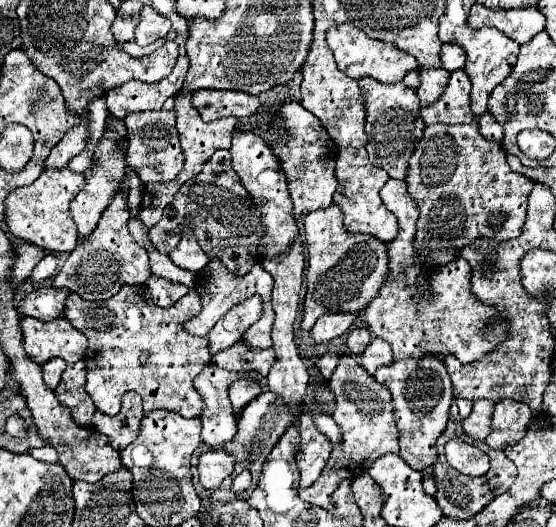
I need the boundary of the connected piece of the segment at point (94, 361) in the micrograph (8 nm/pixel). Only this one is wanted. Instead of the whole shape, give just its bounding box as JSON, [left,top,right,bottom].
[65,284,209,418]

